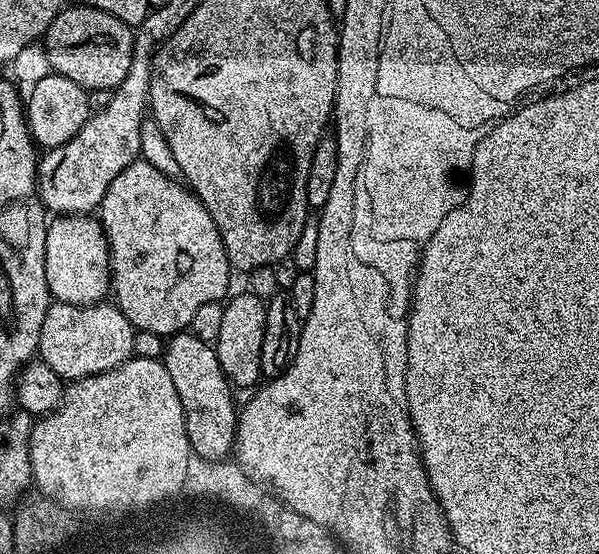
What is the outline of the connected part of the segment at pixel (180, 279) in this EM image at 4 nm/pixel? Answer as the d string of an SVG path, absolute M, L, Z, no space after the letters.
M144 159L126 165L126 169L110 181L110 189L106 189L106 197L102 197L98 208L98 218L108 243L111 298L136 331L171 337L191 328L194 312L200 306L221 302L229 294L234 268L222 245L218 225L214 225L214 217L210 217L200 198L183 182L160 173Z

